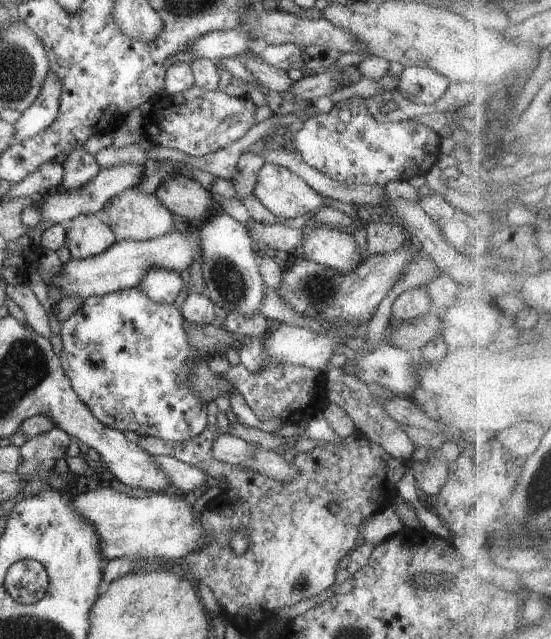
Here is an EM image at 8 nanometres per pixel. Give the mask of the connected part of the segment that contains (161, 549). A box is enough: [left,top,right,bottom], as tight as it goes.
[70,481,207,564]

